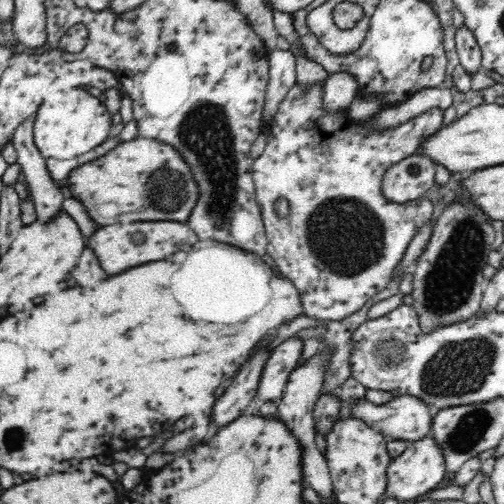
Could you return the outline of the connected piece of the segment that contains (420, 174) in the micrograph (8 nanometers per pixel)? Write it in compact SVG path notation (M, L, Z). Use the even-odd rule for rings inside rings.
M414 153L394 164L382 180L382 195L391 204L408 204L435 187L436 166L430 158Z

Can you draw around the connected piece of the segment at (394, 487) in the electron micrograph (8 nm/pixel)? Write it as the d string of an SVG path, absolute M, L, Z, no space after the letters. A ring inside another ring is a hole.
M426 437L423 440L414 441L400 456L391 460L386 466L386 488L379 500L396 499L396 501L410 500L413 502L419 496L436 489L436 486L446 476L446 467L444 467L442 451L434 443L432 438Z

